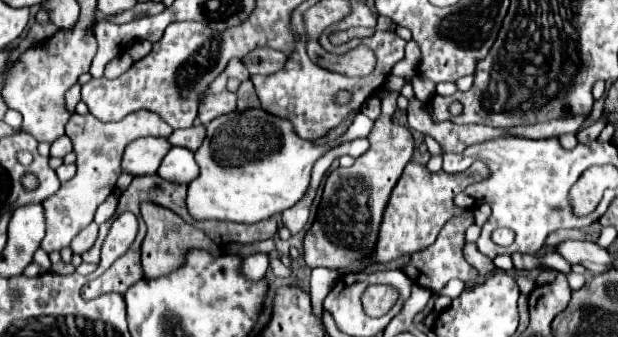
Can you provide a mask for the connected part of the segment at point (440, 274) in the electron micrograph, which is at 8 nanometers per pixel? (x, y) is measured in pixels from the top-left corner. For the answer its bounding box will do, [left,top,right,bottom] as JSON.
[405,210,477,290]

